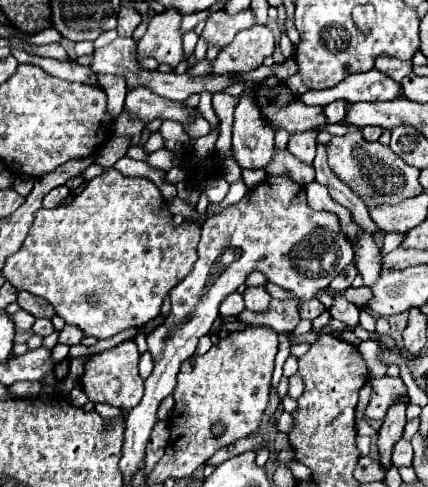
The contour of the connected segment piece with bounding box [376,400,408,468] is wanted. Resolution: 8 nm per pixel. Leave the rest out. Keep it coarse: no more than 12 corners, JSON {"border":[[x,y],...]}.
{"border":[[408,400],[394,404],[378,430],[380,466],[392,464],[402,438]]}

